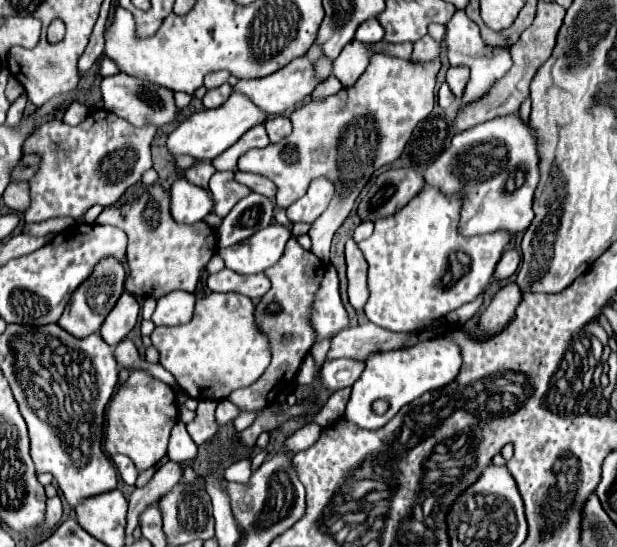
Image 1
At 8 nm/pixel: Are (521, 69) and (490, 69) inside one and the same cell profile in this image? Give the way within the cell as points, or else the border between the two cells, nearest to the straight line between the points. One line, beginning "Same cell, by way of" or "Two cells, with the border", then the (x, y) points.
Two cells, with the border (484, 96), (487, 95), (492, 84), (495, 84), (496, 80), (505, 76), (506, 72), (512, 67), (513, 62), (509, 48)

